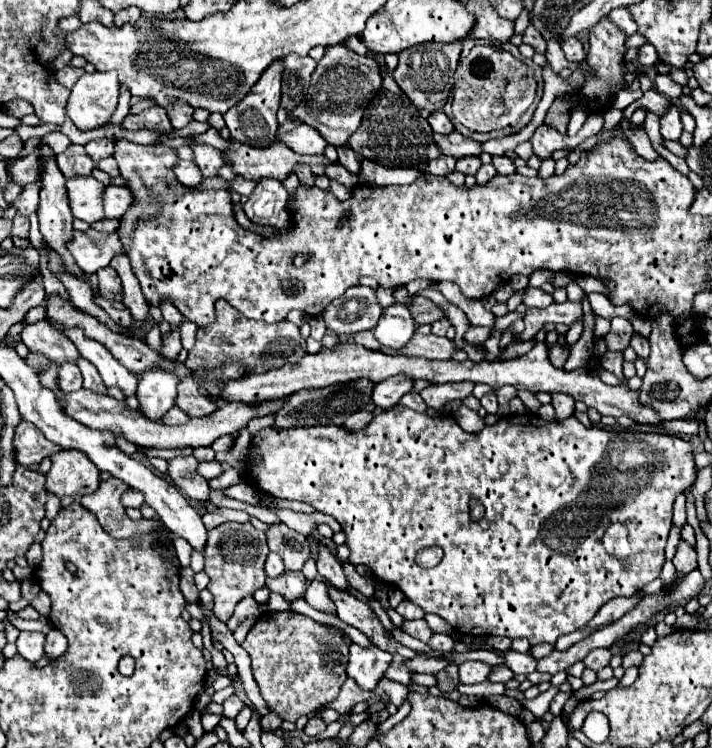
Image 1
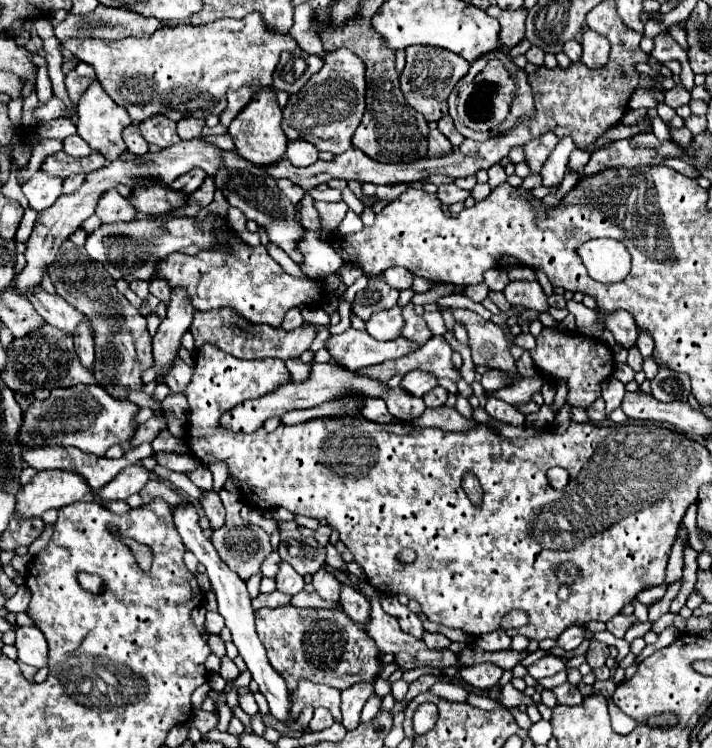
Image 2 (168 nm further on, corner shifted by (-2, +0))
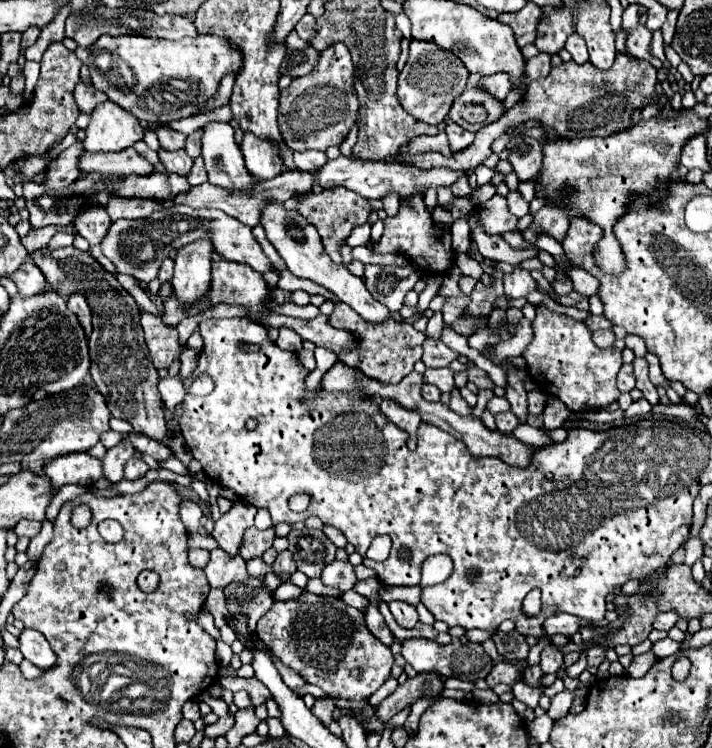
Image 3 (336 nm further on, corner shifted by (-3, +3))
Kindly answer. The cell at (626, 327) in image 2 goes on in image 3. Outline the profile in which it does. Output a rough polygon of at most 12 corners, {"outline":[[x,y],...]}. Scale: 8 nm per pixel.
{"outline":[[633,336],[625,338],[627,348],[635,352],[635,356],[643,358],[647,354],[643,338]]}

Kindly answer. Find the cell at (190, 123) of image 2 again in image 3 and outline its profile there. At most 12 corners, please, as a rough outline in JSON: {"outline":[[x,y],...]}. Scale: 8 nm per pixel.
{"outline":[[203,128],[187,138],[185,152],[191,158],[201,154]]}

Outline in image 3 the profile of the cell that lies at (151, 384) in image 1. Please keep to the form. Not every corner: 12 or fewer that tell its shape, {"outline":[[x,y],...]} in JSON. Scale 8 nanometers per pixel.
{"outline":[[207,238],[181,246],[173,294],[193,304],[209,290],[215,250]]}

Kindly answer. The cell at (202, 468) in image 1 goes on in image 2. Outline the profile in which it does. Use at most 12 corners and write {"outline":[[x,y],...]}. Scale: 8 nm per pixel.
{"outline":[[154,453],[162,467],[190,473],[200,463],[194,455]]}

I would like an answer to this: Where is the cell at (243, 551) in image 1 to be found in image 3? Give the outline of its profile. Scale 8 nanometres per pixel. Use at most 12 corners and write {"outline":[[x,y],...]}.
{"outline":[[249,528],[241,544],[241,558],[261,556],[273,546],[275,528]]}

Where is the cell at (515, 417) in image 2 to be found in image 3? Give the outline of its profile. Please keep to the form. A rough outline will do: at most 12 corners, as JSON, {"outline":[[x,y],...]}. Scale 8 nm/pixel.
{"outline":[[511,412],[497,414],[497,430],[511,436],[519,426]]}

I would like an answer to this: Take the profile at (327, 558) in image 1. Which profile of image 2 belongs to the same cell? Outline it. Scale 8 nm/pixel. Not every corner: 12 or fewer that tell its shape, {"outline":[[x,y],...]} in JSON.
{"outline":[[342,583],[340,607],[358,625],[368,621],[368,599]]}

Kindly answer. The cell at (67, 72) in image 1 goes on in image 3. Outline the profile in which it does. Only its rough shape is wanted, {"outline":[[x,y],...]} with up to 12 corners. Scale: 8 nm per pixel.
{"outline":[[83,82],[75,88],[81,112],[91,114],[107,96]]}

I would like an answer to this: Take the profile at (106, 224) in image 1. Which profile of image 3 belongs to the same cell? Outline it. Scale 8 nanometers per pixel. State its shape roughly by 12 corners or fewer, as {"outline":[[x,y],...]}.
{"outline":[[49,225],[29,230],[21,238],[29,252],[45,248],[58,231],[76,232],[69,226]]}

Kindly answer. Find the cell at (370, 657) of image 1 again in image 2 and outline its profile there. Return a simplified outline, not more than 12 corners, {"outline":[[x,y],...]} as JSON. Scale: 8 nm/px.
{"outline":[[370,685],[342,691],[342,725],[358,727],[360,711],[372,695]]}

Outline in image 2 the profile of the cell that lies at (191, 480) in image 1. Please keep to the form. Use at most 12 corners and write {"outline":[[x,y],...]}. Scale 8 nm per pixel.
{"outline":[[202,491],[202,505],[212,529],[224,525],[226,511],[216,491]]}

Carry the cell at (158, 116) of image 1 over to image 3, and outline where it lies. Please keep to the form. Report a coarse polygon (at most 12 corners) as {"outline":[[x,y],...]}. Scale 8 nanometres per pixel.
{"outline":[[157,128],[163,150],[179,150],[187,136],[181,132]]}

